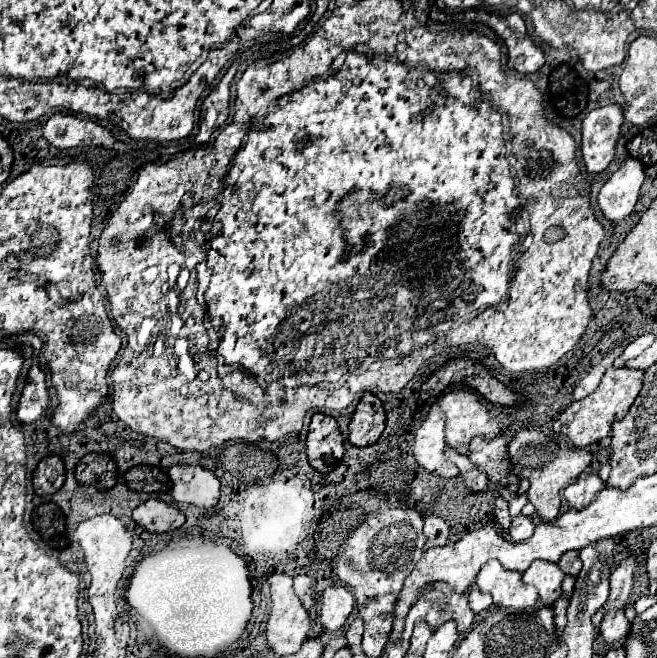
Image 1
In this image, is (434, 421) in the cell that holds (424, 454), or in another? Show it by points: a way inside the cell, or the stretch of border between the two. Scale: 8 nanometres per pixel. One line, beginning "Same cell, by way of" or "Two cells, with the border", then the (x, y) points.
Same cell, by way of (431, 438)

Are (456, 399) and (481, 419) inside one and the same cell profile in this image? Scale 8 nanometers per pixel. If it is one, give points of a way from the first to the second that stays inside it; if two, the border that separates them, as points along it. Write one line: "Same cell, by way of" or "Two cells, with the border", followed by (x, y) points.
Same cell, by way of (469, 410)

